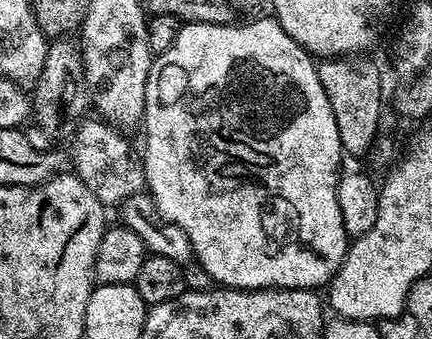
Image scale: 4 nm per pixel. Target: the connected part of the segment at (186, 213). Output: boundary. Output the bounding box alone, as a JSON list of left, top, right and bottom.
[144,16,348,291]

